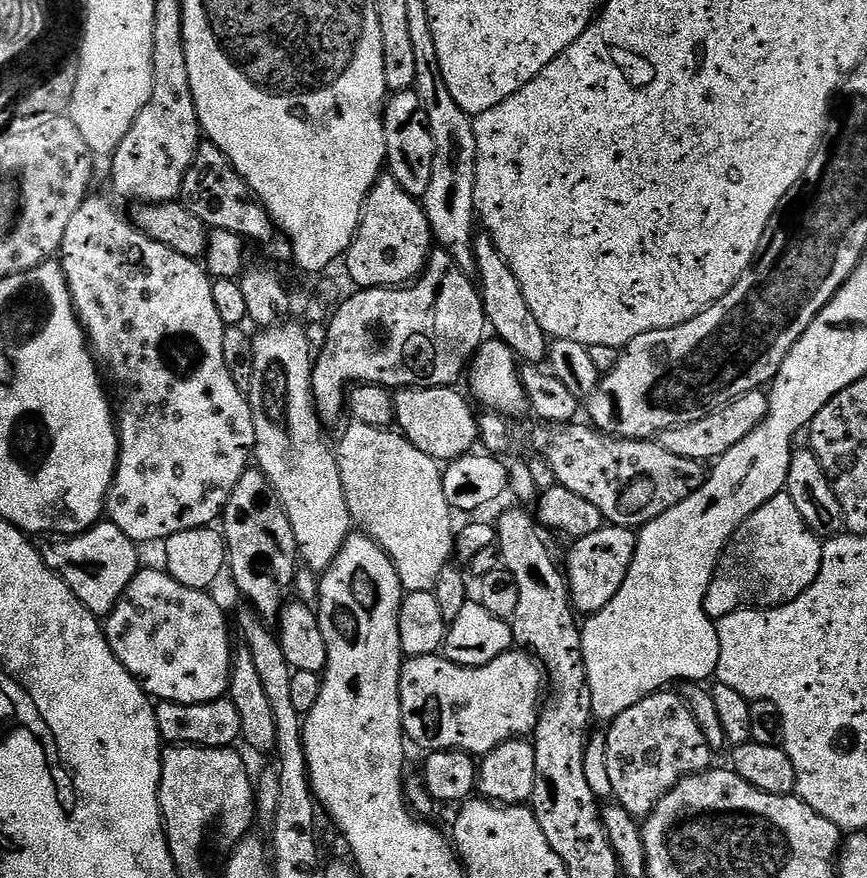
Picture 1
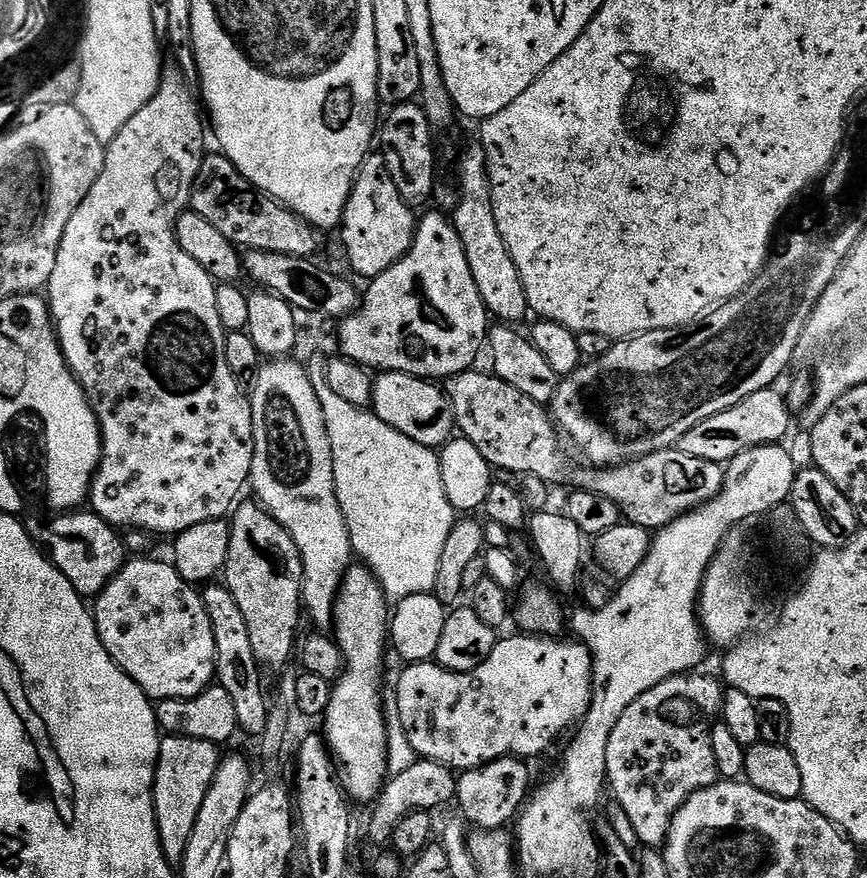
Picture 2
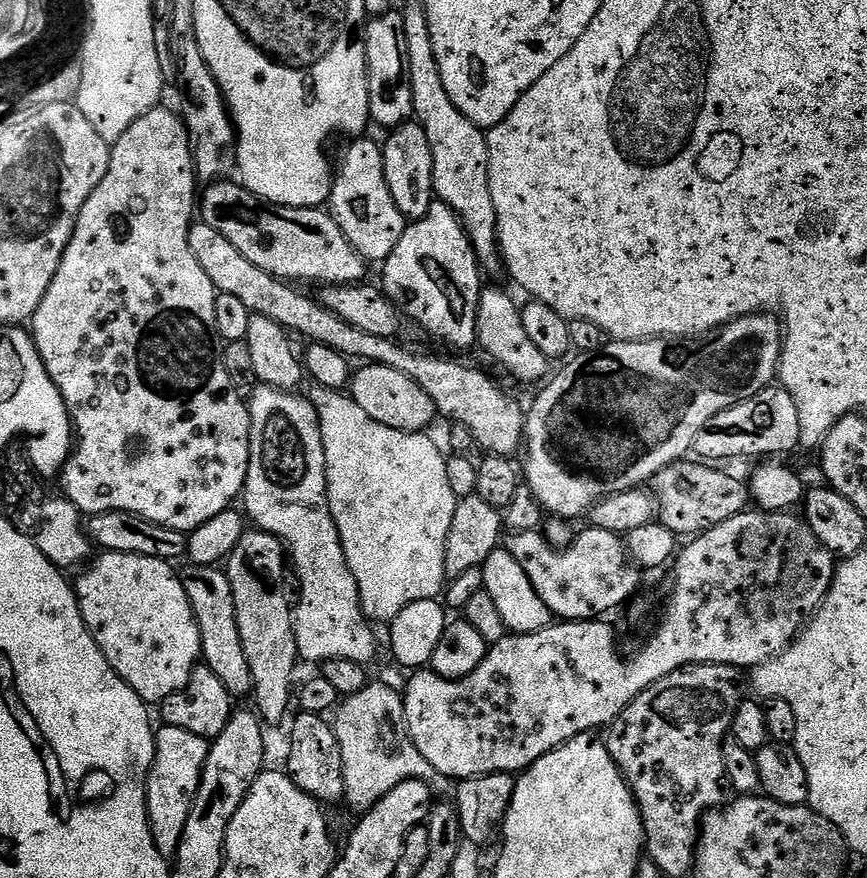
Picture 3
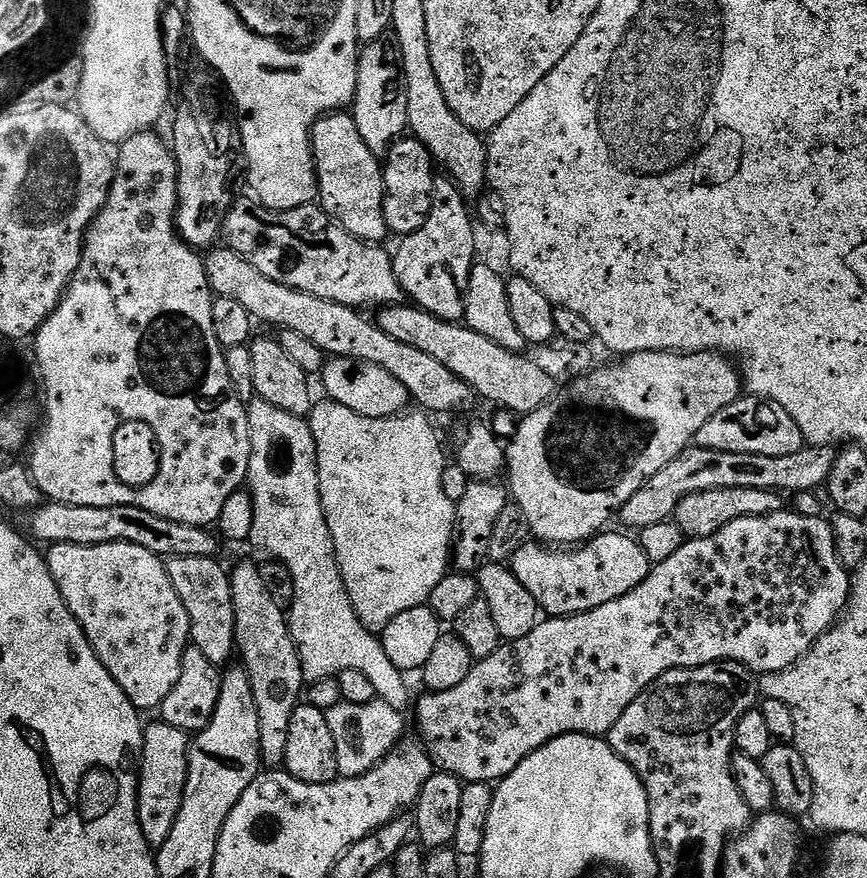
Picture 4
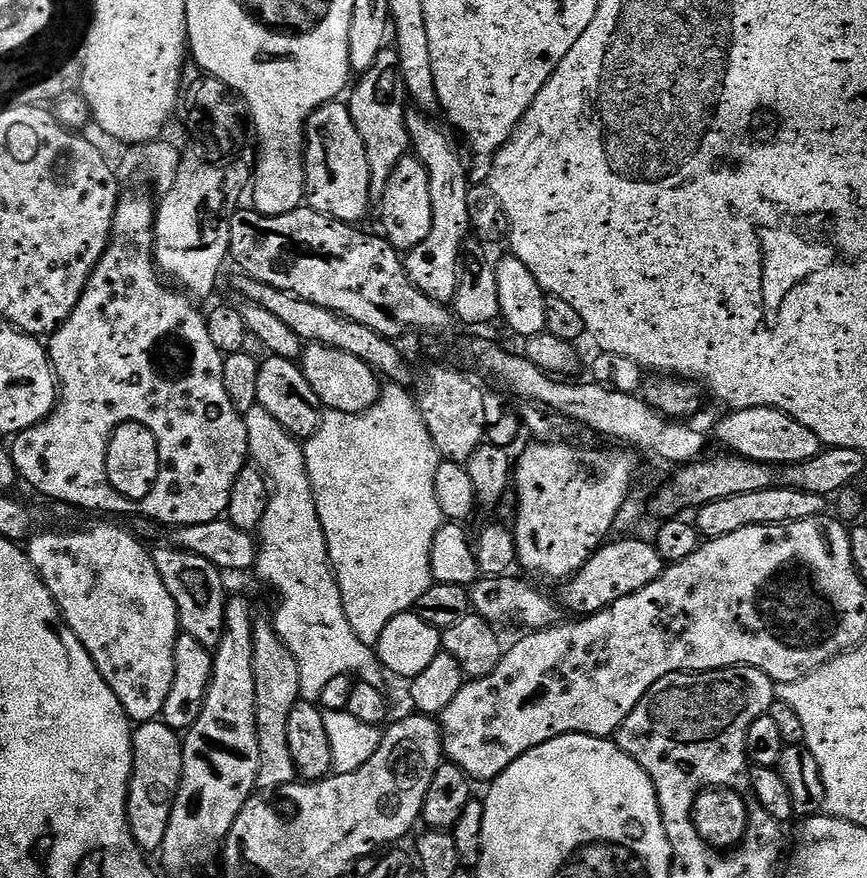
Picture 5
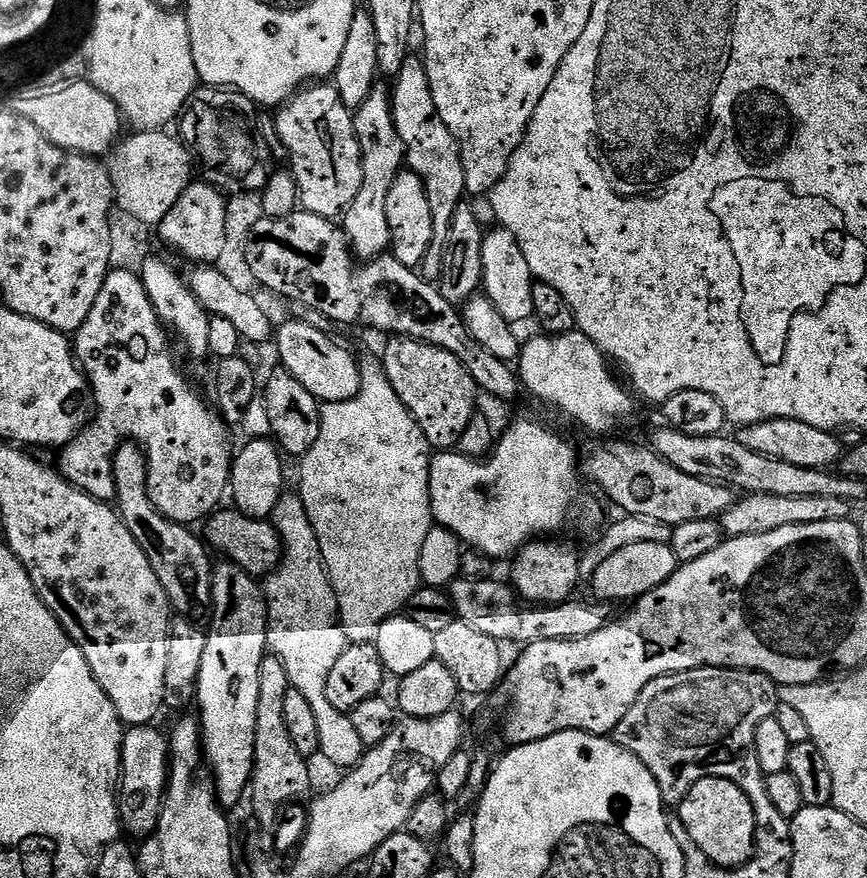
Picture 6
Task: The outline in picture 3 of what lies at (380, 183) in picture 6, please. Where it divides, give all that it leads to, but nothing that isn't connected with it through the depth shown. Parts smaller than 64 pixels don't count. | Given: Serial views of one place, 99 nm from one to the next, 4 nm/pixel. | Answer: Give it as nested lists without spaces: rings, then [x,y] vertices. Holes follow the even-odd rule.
[[[399,11],[384,12],[371,17],[362,32],[368,67],[368,93],[370,94],[370,117],[384,127],[397,128],[413,119],[412,91],[408,81],[410,54],[406,54],[406,22]]]

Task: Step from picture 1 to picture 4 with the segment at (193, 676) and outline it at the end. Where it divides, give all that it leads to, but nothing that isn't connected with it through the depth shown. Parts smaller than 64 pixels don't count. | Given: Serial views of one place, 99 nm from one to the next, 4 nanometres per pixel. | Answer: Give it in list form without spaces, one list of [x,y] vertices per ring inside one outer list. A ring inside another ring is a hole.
[[[110,542],[98,546],[54,544],[47,549],[48,569],[66,602],[70,614],[82,626],[94,654],[110,670],[114,682],[122,686],[126,698],[137,710],[159,709],[166,694],[178,686],[178,674],[182,674],[182,654],[190,647],[190,614],[170,582],[167,563],[142,546],[126,542]]]

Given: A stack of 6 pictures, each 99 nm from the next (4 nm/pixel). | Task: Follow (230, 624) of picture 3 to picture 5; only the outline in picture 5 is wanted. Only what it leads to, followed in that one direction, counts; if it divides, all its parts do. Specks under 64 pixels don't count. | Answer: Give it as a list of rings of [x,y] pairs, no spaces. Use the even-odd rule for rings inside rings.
[[[175,546],[155,549],[152,552],[152,561],[154,566],[158,566],[158,574],[166,590],[170,590],[170,598],[174,598],[181,633],[202,642],[202,646],[215,650],[222,642],[226,606],[229,601],[229,597],[224,596],[225,577],[221,569],[206,562],[206,558],[198,558],[198,554],[183,552]]]

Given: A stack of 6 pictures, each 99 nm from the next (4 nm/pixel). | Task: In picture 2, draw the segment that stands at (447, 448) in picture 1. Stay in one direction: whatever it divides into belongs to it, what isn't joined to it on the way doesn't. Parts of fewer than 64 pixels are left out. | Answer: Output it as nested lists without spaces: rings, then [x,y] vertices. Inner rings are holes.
[[[401,372],[379,373],[372,382],[370,408],[378,418],[382,418],[382,422],[386,422],[386,426],[398,430],[398,434],[406,434],[406,438],[427,448],[439,449],[453,439],[452,407],[445,389],[439,383]]]

